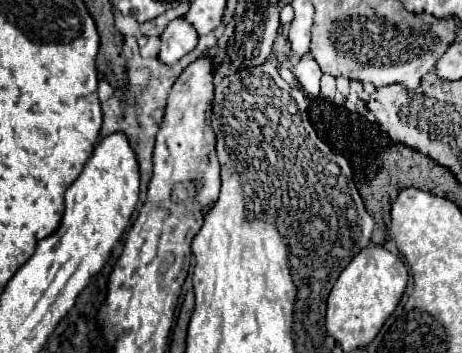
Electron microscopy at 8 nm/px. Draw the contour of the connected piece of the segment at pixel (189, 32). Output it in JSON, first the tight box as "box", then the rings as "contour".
{"box":[159,19,197,65],"contour":[[[173,19],[167,29],[161,35],[161,51],[159,51],[159,59],[163,63],[173,65],[175,61],[179,61],[183,55],[187,55],[189,51],[195,49],[197,45],[197,31],[195,27],[185,19]]]}

